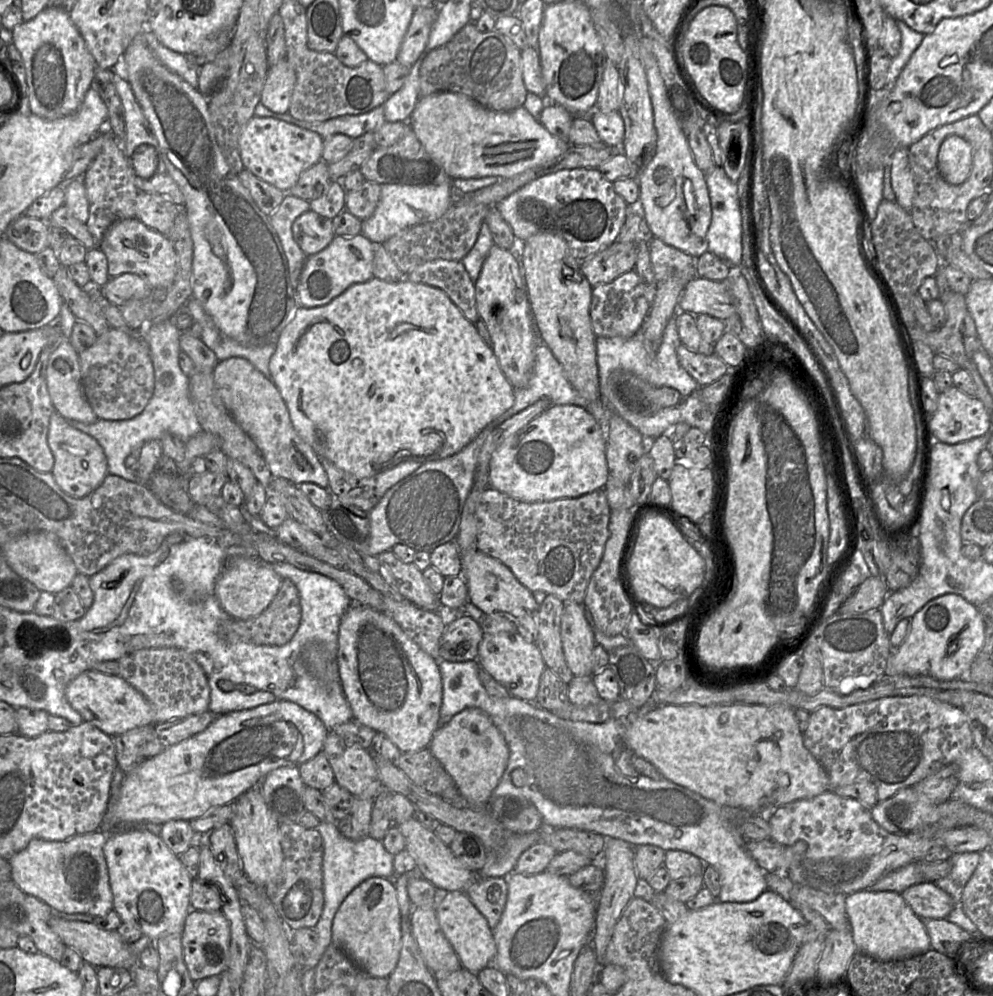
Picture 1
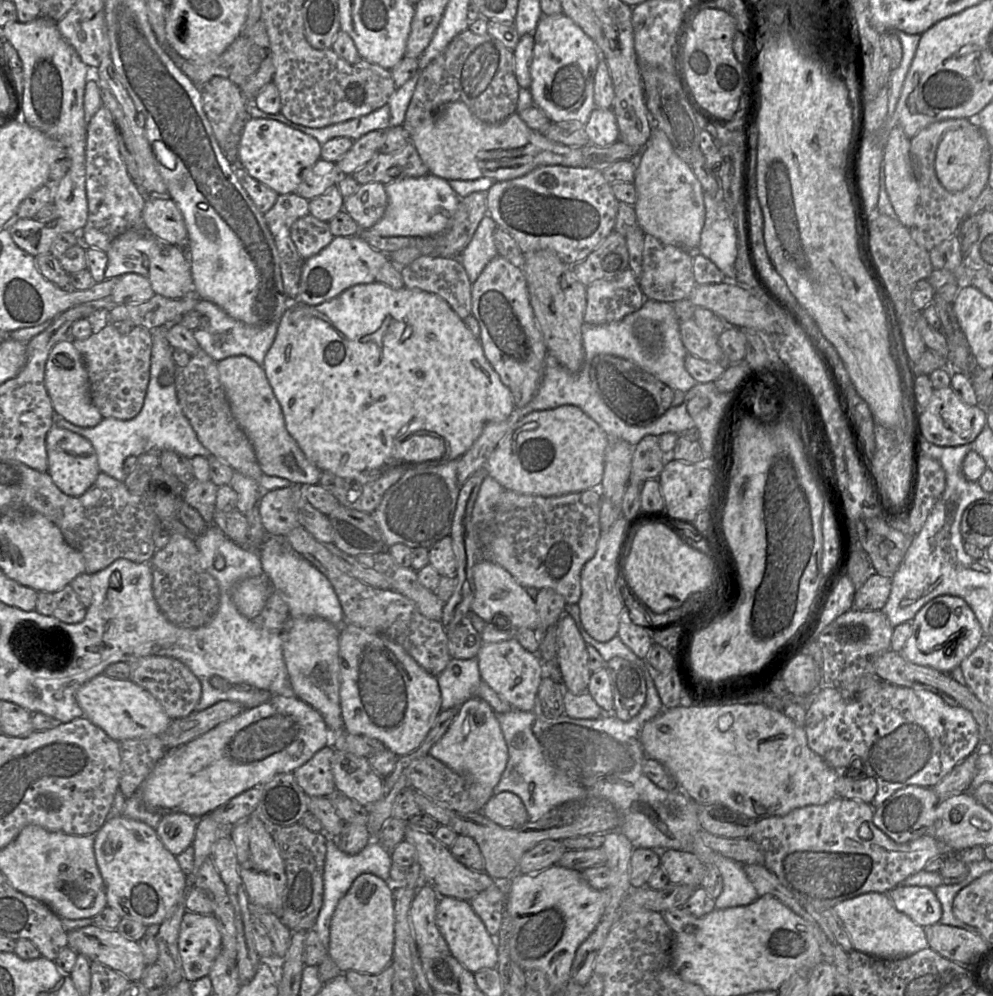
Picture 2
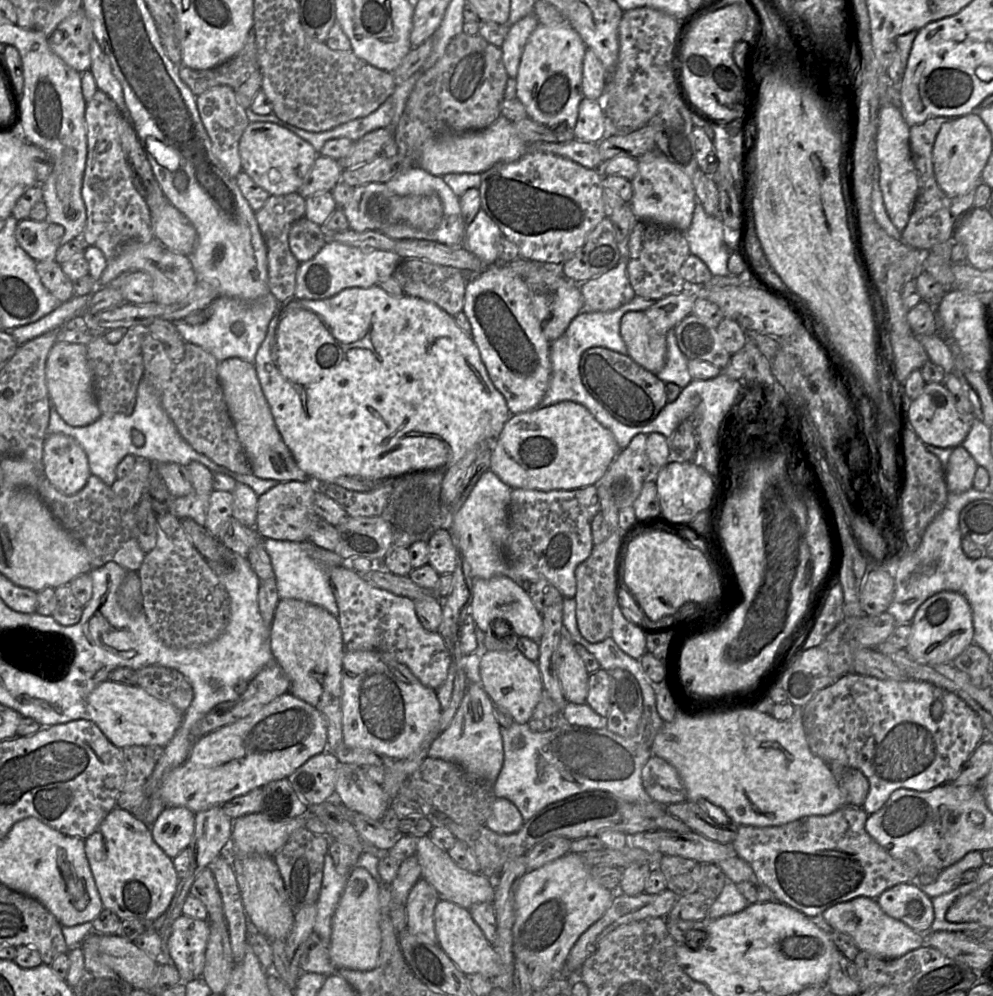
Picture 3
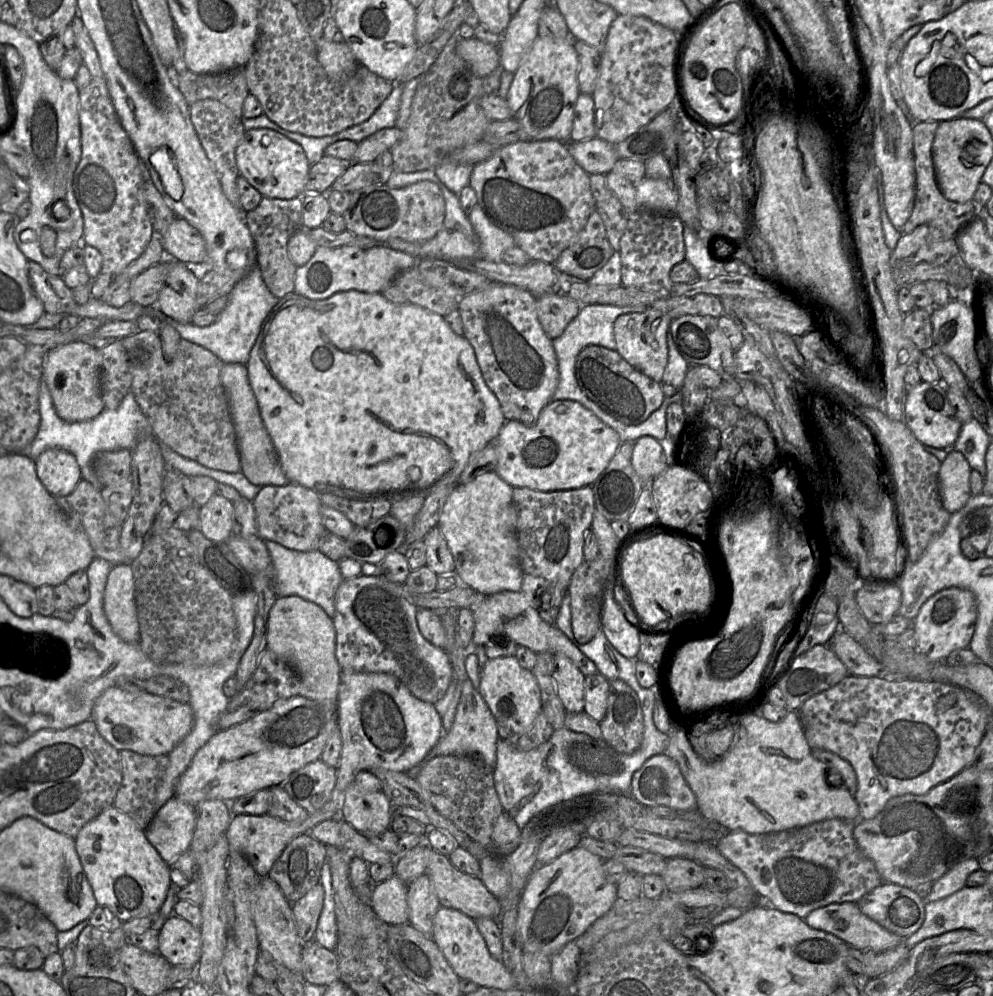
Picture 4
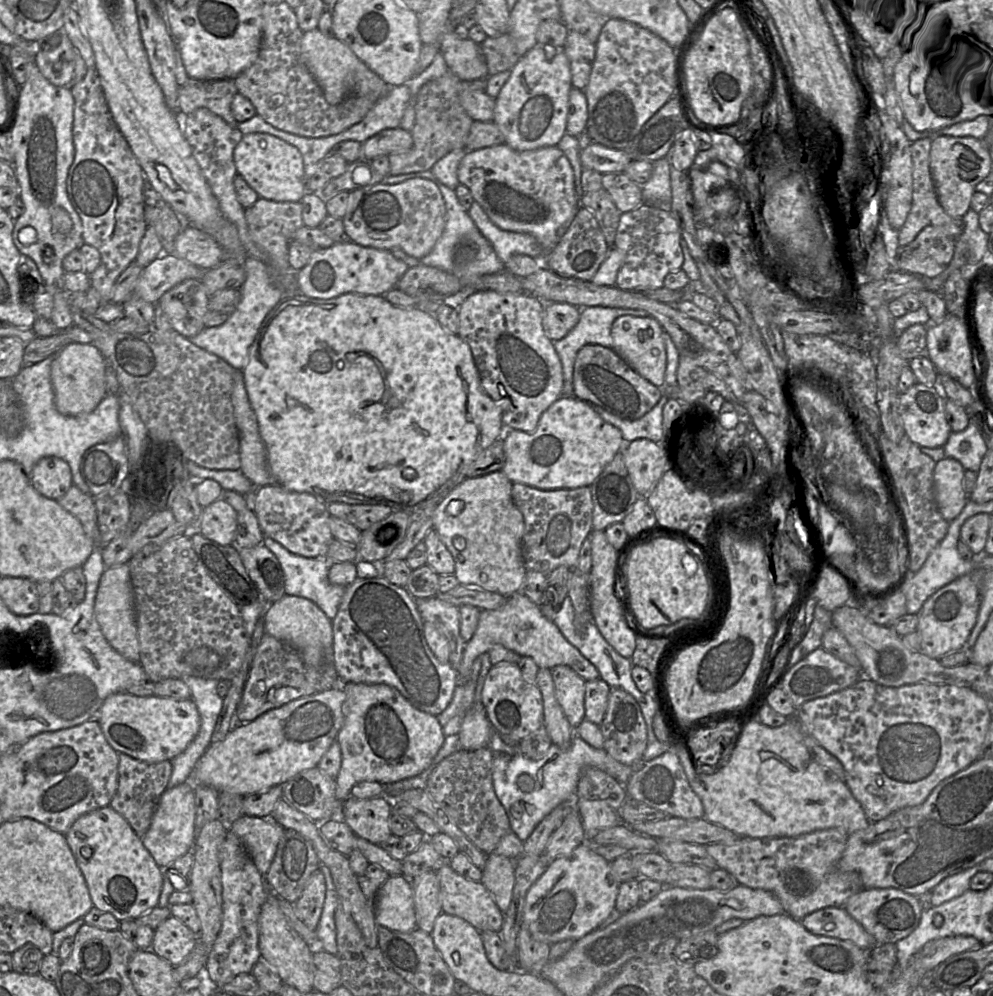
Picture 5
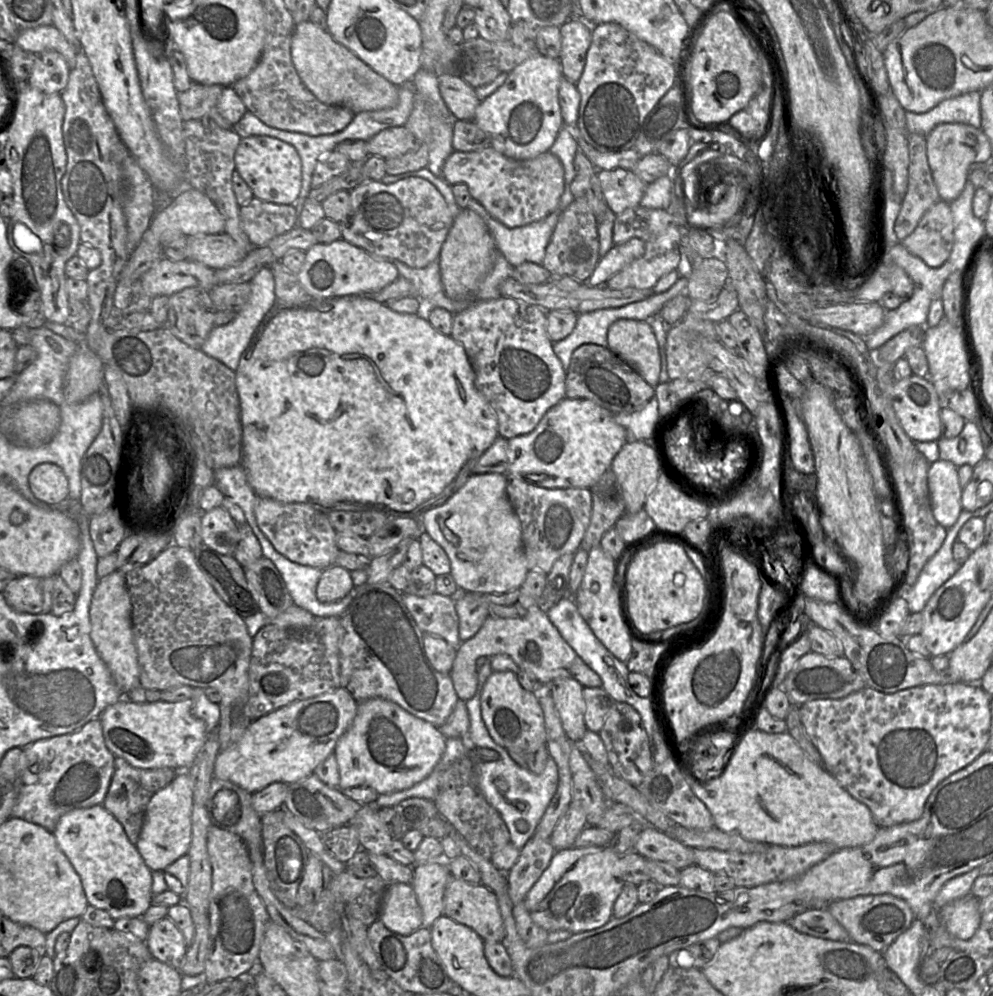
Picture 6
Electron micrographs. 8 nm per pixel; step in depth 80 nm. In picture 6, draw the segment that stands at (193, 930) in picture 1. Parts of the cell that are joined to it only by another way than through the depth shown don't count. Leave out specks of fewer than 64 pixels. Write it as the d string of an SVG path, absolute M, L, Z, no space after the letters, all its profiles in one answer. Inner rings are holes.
M165 917L150 926L146 945L153 958L179 969L188 946L176 924Z

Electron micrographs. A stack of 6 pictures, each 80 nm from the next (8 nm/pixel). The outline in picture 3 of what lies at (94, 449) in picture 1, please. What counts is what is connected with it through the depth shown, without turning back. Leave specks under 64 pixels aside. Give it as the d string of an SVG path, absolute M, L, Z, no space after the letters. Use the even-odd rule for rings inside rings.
M62 433L47 435L41 473L65 495L78 493L92 475L84 449L74 438Z

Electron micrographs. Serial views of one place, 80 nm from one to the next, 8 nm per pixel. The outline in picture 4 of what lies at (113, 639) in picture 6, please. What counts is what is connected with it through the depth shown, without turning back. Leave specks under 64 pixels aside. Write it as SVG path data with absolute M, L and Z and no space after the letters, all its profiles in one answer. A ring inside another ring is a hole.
M130 563L113 565L105 586L103 609L115 634L127 643L139 644L139 621L137 617L133 571Z

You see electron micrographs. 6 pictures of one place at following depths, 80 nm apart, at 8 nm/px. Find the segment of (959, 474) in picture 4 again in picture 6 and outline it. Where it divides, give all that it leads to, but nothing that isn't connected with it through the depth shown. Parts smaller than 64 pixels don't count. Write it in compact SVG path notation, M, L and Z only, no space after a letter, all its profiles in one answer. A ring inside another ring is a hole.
M941 459L932 463L928 471L928 488L935 519L946 529L951 528L963 510L958 466Z

